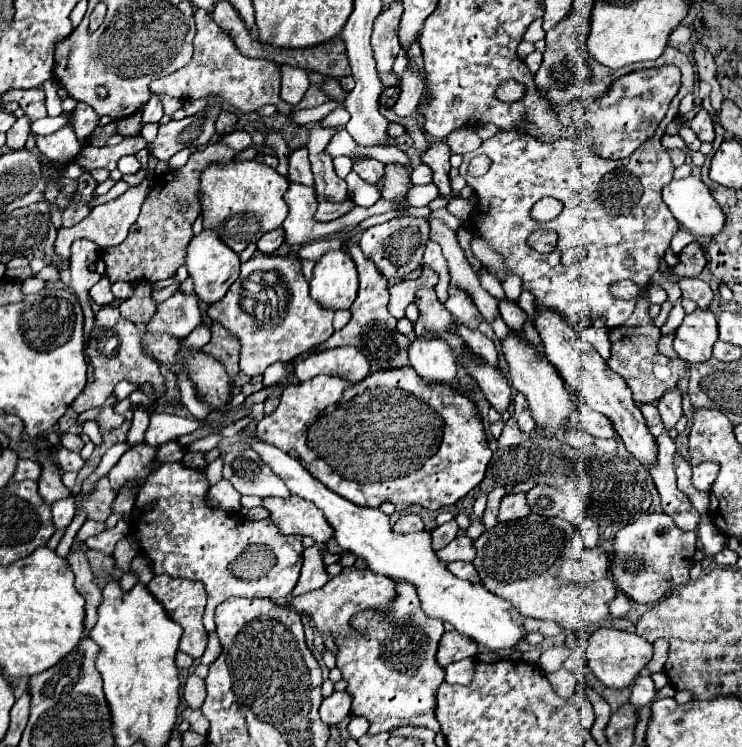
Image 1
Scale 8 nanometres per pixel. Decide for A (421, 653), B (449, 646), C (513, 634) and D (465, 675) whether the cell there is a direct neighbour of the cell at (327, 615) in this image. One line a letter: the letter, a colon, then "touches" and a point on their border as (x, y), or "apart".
A: touches (367, 609)
B: apart
C: touches (380, 573)
D: apart

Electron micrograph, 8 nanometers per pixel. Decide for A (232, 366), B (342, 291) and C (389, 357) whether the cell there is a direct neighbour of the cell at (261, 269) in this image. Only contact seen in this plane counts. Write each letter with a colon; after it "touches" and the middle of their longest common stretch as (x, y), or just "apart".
A: touches (232, 336)
B: touches (317, 300)
C: touches (327, 338)

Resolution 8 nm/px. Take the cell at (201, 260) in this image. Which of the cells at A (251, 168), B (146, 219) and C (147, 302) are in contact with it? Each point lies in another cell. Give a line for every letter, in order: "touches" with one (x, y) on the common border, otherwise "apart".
A: touches (222, 241)
B: touches (187, 250)
C: apart

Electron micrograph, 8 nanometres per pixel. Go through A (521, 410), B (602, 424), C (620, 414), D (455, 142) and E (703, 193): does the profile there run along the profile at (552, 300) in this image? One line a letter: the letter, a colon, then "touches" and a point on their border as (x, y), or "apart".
A: apart
B: apart
C: touches (556, 314)
D: touches (473, 151)
E: touches (667, 206)

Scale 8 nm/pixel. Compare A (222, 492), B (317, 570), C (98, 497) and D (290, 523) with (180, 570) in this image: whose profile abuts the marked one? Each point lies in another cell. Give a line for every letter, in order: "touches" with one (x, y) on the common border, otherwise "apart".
A: touches (216, 507)
B: touches (299, 572)
C: touches (110, 485)
D: touches (278, 529)

